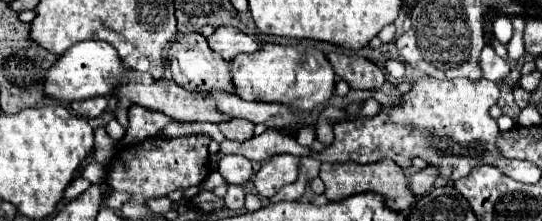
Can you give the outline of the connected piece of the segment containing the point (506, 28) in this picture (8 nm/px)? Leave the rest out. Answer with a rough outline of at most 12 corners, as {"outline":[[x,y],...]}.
{"outline":[[495,17],[493,33],[507,45],[513,35],[509,17]]}

